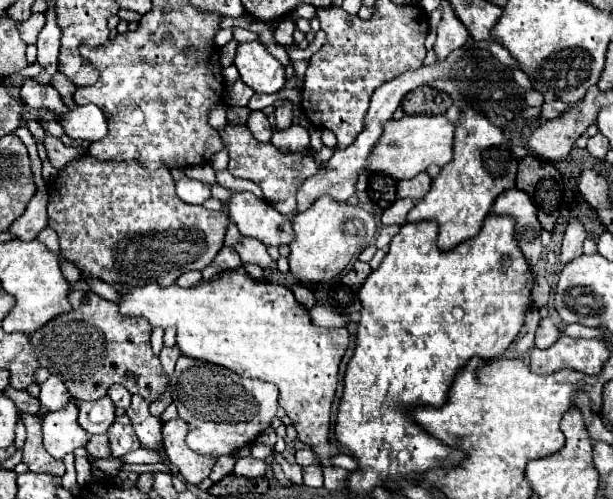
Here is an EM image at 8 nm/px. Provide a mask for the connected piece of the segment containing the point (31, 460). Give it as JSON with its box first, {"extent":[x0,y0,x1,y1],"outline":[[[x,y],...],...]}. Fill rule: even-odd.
{"extent":[20,413,64,475],"outline":[[[20,413],[24,425],[26,425],[26,443],[22,447],[22,463],[30,471],[36,473],[50,473],[50,475],[64,475],[64,463],[54,459],[44,447],[40,437],[40,419],[30,413]]]}

